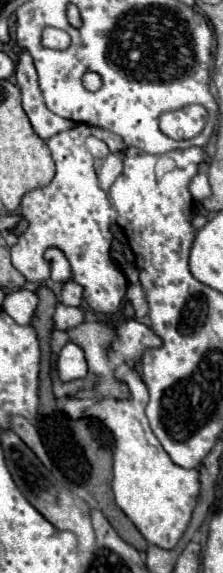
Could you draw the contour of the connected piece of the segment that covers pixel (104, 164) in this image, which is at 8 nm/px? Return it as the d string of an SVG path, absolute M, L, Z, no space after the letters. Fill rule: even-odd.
M110 153L106 159L94 157L94 168L100 168L96 171L98 181L100 181L102 191L108 195L108 191L110 187L112 187L114 179L116 179L116 177L120 175L120 171L122 171L122 159L116 157L116 155L112 155L112 153Z

